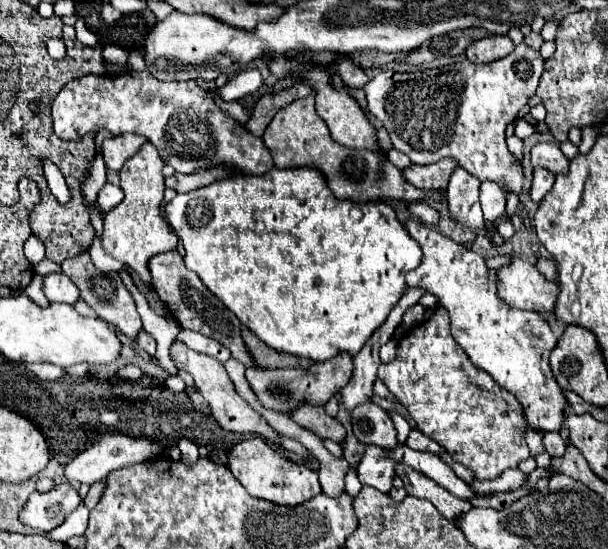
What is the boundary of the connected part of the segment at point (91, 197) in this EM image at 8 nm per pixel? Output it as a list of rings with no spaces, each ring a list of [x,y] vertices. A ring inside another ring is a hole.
[[[100,154],[92,160],[92,170],[88,172],[88,178],[84,180],[84,202],[86,204],[96,204],[96,194],[98,190],[106,184],[106,166]]]

